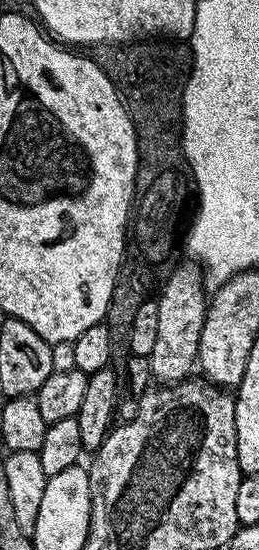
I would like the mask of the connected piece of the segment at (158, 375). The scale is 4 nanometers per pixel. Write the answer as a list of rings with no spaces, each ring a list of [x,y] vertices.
[[[179,264],[163,281],[156,298],[160,308],[160,333],[156,336],[149,360],[151,379],[158,384],[185,382],[193,375],[190,373],[196,370],[200,332],[204,328],[208,298],[202,295],[204,286],[199,271],[193,265],[190,266]]]

